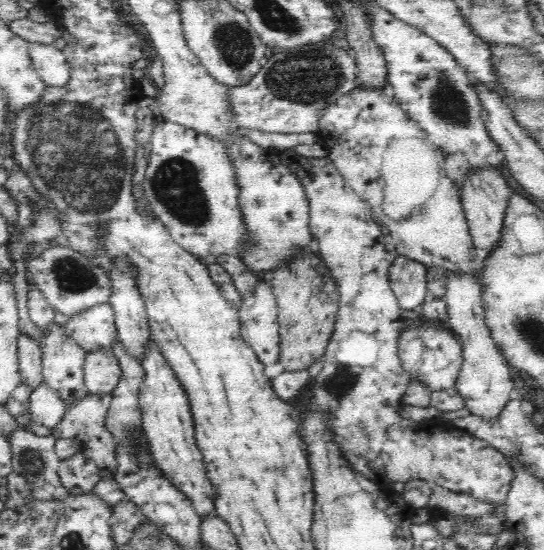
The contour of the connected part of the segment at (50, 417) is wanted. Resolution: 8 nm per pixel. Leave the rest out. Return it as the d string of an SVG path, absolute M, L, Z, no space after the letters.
M38 384L29 400L31 421L52 430L62 420L66 405L58 391Z

